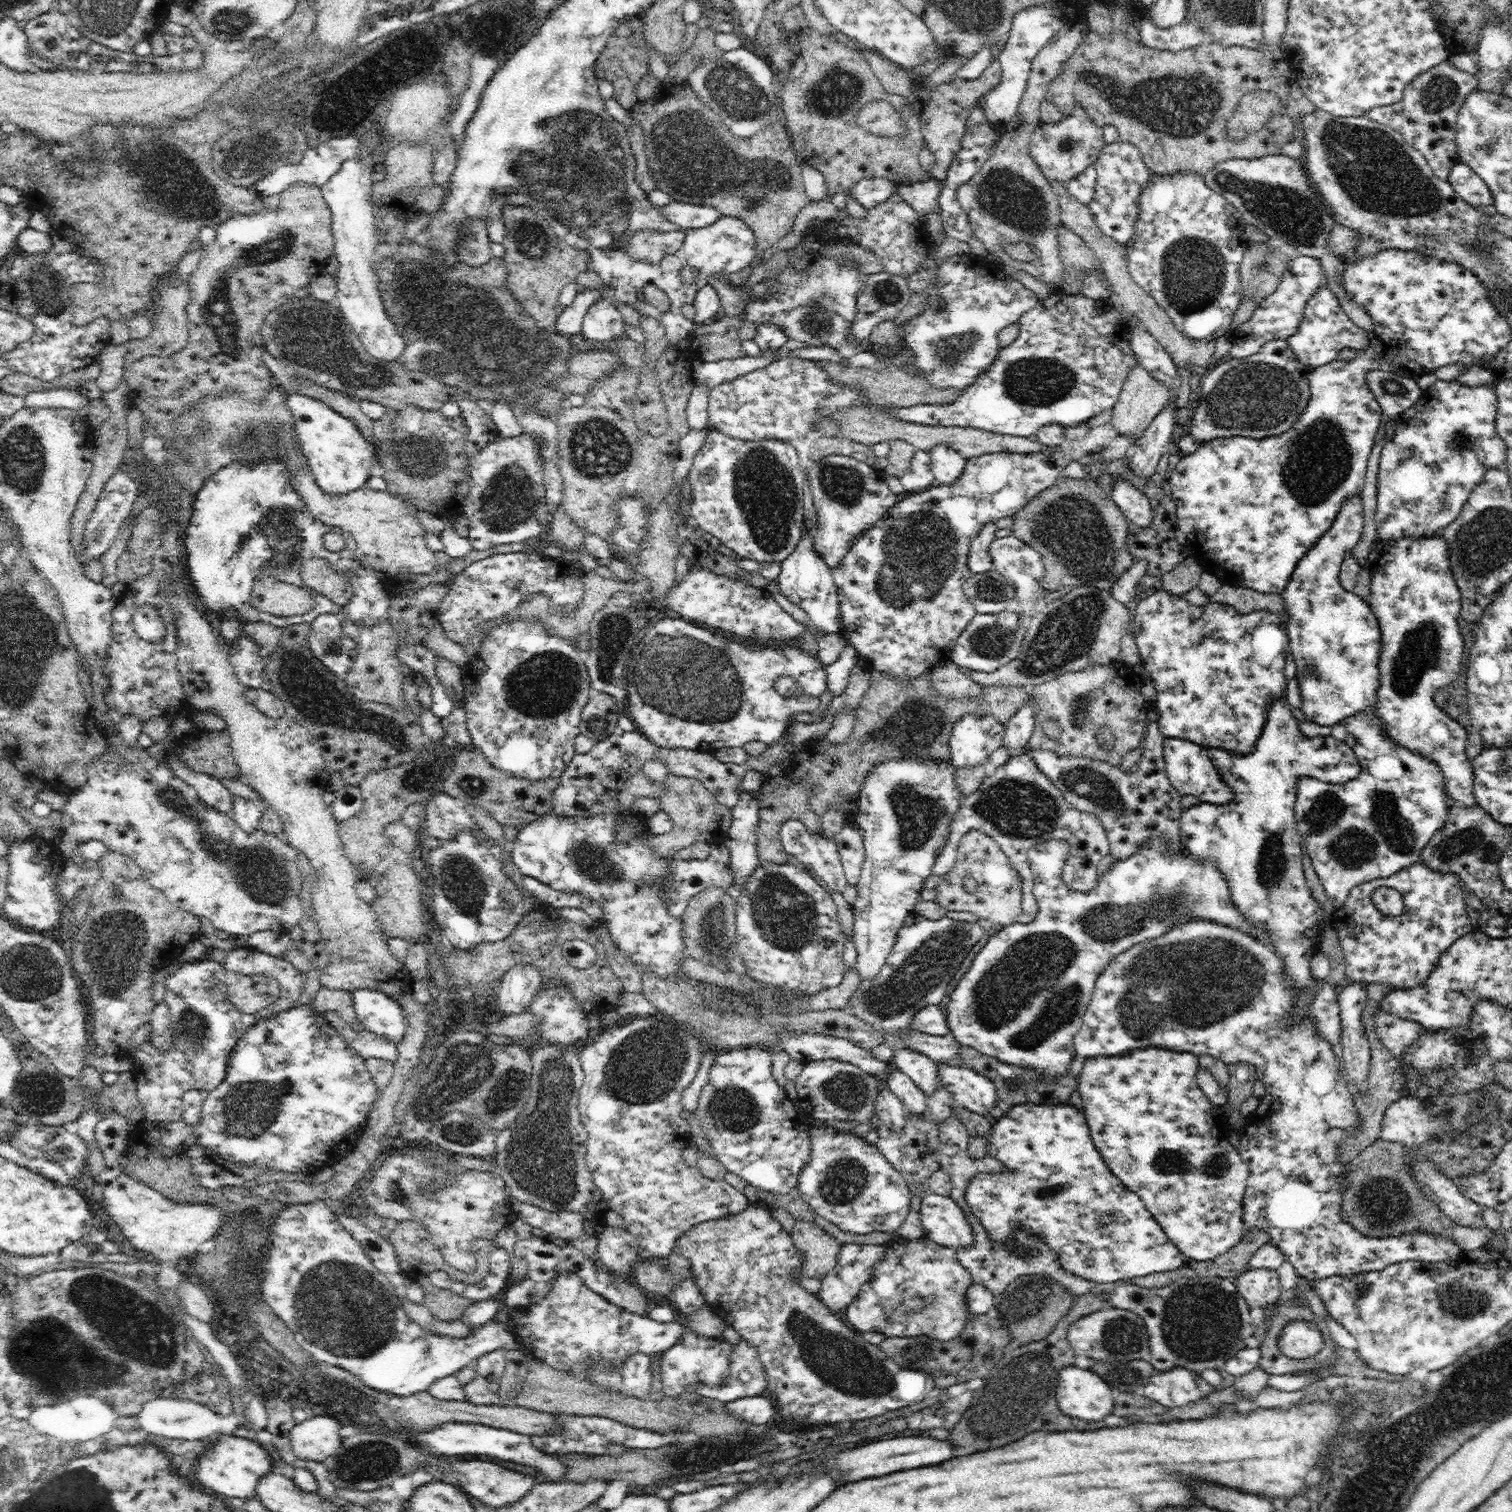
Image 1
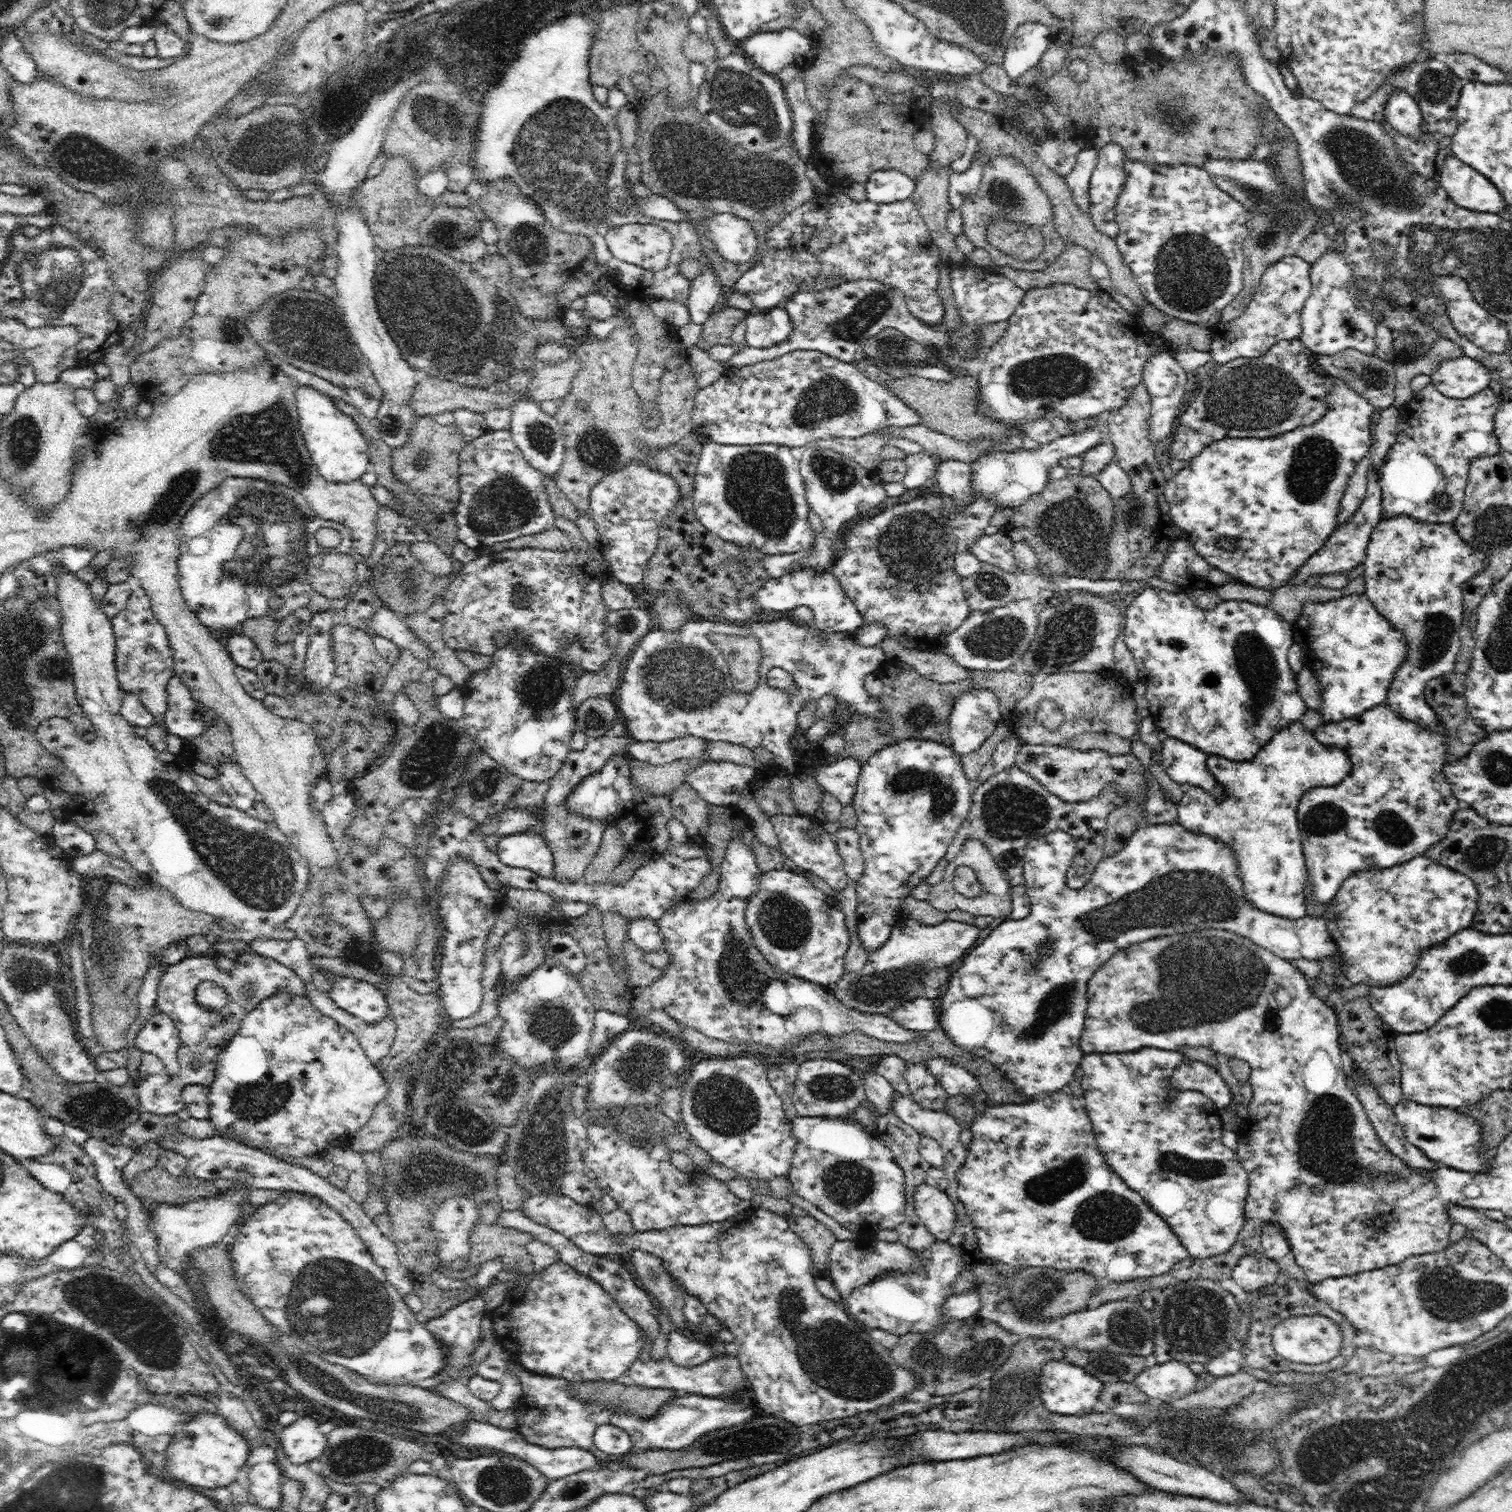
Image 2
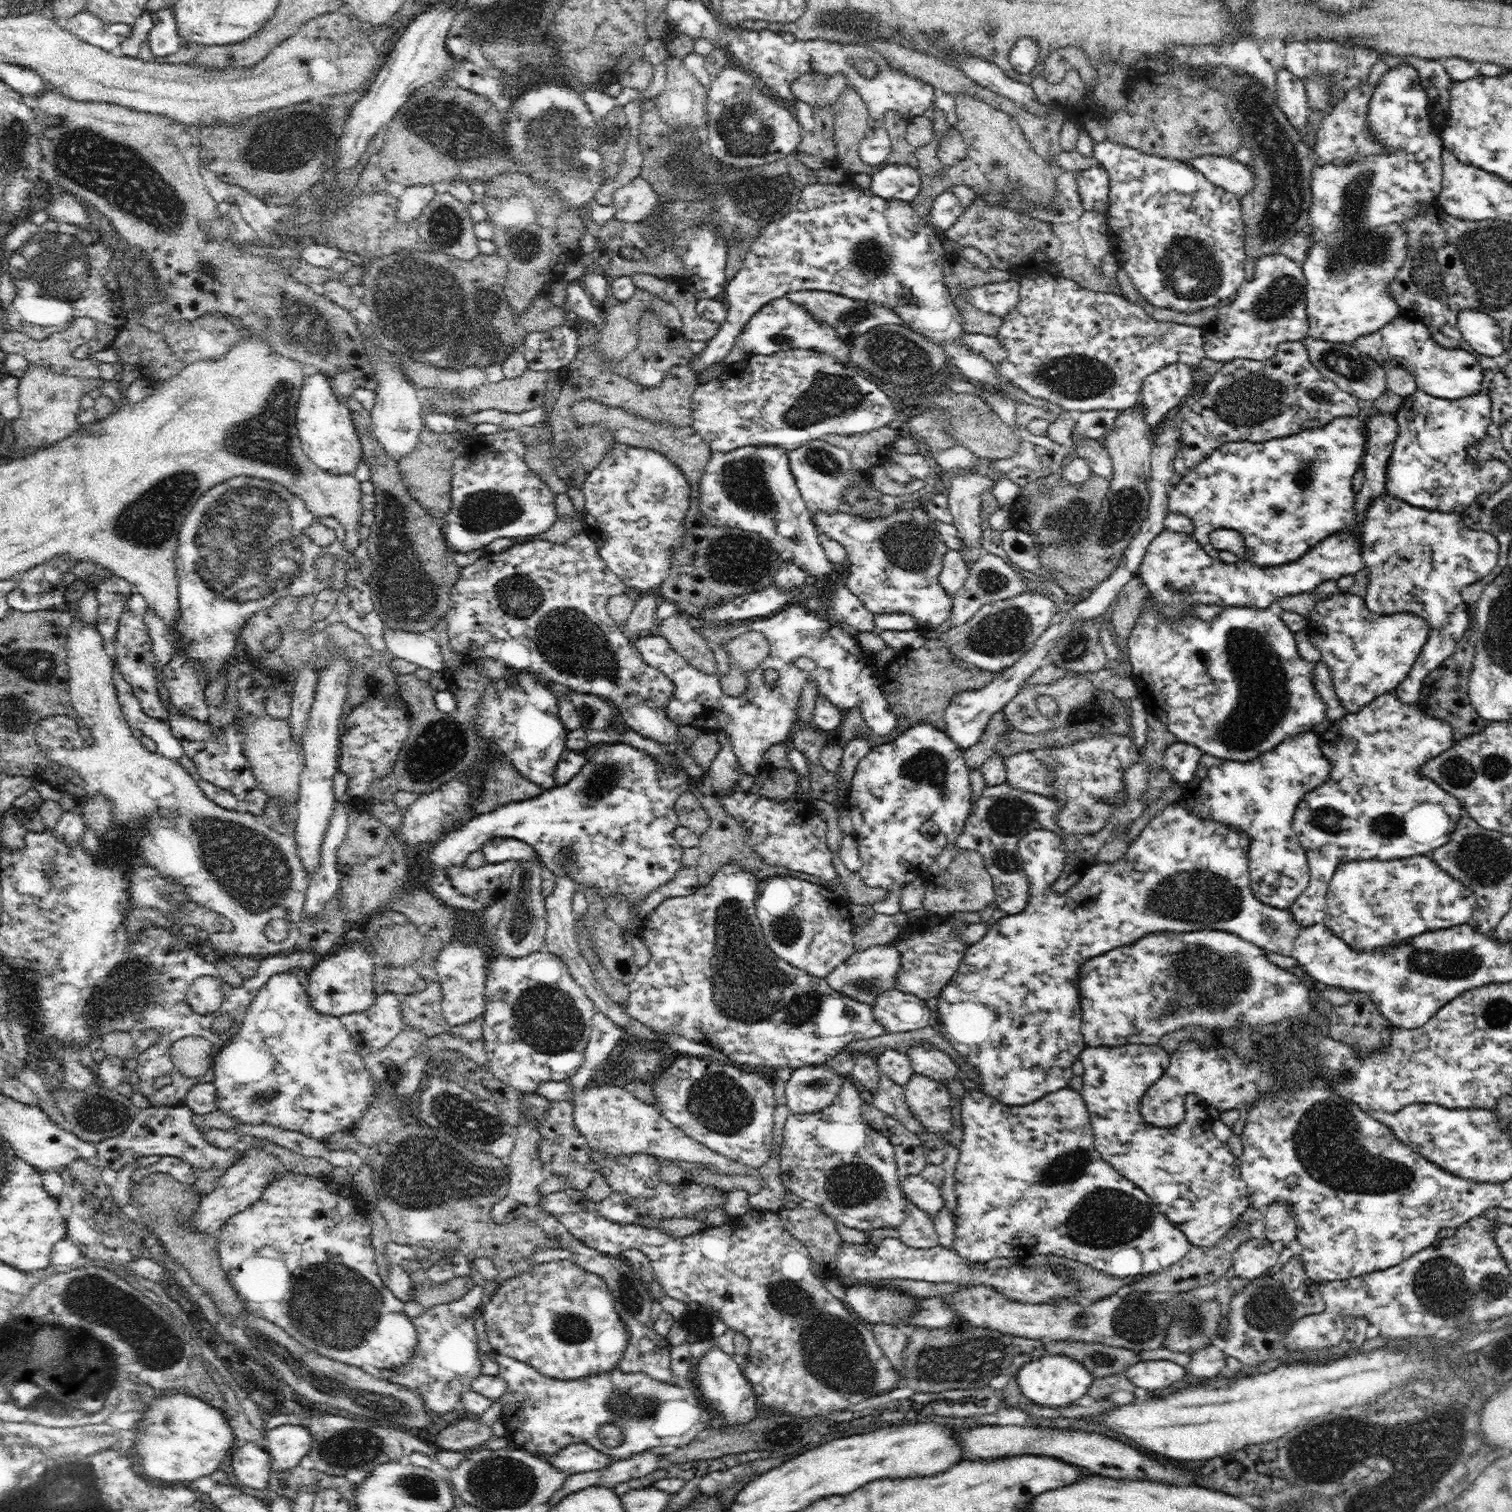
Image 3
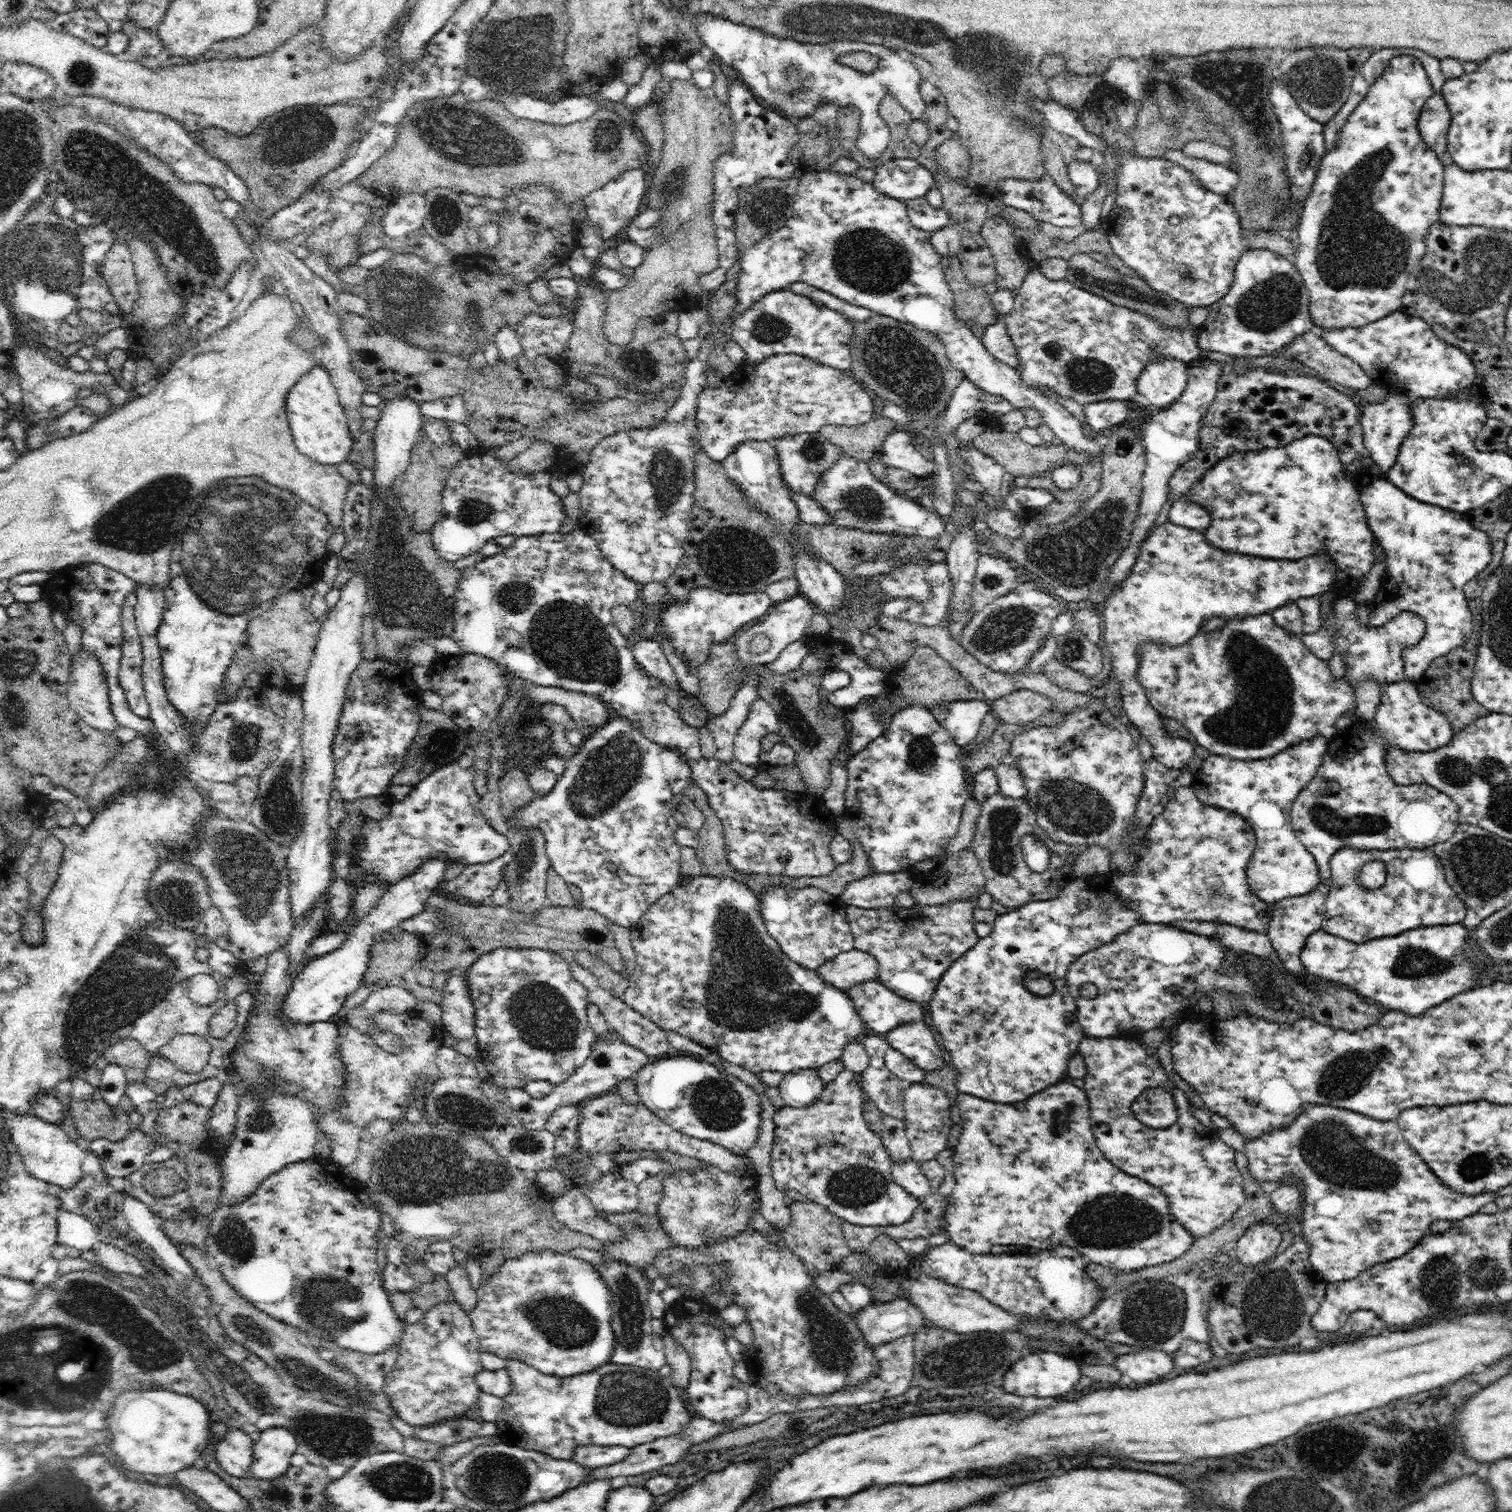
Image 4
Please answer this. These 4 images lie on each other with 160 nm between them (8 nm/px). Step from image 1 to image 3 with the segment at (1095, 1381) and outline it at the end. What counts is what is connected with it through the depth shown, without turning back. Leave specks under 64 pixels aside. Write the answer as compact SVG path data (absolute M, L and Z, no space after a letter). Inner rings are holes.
M1064 1354L1041 1356L1038 1360L1024 1364L1016 1374L1016 1384L1020 1385L1022 1394L1032 1402L1050 1408L1074 1404L1088 1392L1092 1380L1093 1376L1081 1362Z

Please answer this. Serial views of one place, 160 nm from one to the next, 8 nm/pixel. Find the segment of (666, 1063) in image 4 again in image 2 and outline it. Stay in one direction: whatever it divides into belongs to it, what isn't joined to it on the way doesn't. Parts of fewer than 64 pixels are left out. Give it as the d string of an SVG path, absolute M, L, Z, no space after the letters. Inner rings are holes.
M752 1055L702 1059L686 1069L679 1079L678 1087L682 1089L680 1115L684 1127L688 1129L691 1140L707 1151L715 1162L754 1180L769 1181L776 1176L787 1176L794 1156L796 1137L792 1135L791 1120L784 1113L783 1100L769 1083L764 1062Z

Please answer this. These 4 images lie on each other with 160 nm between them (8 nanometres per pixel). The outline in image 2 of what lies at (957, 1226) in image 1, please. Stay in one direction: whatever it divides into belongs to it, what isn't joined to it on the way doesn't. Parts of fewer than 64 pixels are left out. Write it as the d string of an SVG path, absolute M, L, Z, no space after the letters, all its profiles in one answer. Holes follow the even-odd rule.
M922 1184L914 1190L915 1213L938 1241L948 1241L954 1230L954 1203L945 1191Z

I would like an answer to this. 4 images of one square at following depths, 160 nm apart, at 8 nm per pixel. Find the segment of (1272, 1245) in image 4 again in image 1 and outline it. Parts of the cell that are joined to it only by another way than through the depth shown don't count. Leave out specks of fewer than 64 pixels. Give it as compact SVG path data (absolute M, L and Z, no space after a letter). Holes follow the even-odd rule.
M1248 1268L1237 1278L1236 1288L1250 1308L1266 1308L1280 1298L1279 1278L1271 1268Z

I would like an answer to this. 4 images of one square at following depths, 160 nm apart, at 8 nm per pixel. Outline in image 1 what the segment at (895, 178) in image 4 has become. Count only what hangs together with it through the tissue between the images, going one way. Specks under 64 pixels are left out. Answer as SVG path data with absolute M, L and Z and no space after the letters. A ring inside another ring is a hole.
M883 177L862 178L852 186L851 196L865 209L874 208L886 202L890 196L897 194L900 184Z

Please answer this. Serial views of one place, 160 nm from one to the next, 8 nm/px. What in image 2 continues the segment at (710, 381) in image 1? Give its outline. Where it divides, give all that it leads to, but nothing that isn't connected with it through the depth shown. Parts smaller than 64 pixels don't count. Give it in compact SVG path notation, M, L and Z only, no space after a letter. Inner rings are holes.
M872 279L846 281L837 287L814 292L796 292L786 298L783 306L792 321L789 339L770 348L745 346L722 366L740 367L756 364L762 360L774 360L794 350L817 350L838 360L855 363L860 356L865 340L878 334L884 328L892 327L912 339L914 343L930 348L951 350L951 330L947 327L936 328L918 320L908 310L906 299L900 290L891 288Z

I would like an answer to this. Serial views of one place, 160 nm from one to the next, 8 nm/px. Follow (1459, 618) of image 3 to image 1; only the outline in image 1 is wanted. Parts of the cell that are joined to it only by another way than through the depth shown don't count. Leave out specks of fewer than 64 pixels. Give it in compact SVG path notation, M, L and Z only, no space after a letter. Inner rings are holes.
M1440 534L1435 536L1404 536L1400 540L1381 540L1374 542L1364 566L1370 570L1372 584L1370 594L1364 597L1379 622L1382 650L1379 660L1380 686L1378 702L1370 711L1377 716L1379 723L1387 732L1391 742L1399 744L1424 758L1430 759L1442 771L1447 795L1464 806L1474 806L1472 796L1474 775L1472 763L1466 755L1466 730L1446 716L1435 704L1436 690L1450 684L1460 674L1462 660L1461 627L1457 621L1461 612L1461 592L1450 567L1448 545Z

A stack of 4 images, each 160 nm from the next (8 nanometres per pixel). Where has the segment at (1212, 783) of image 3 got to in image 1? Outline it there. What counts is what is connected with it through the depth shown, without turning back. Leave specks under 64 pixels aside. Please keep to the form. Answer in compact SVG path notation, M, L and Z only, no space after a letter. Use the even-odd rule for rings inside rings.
M1274 700L1267 706L1267 719L1264 730L1253 751L1241 755L1234 751L1221 748L1209 750L1212 764L1222 777L1222 780L1234 791L1234 796L1228 804L1199 803L1184 809L1180 816L1181 842L1186 853L1194 860L1207 860L1213 862L1216 868L1225 876L1228 883L1232 903L1240 910L1246 920L1252 925L1264 928L1268 933L1270 942L1280 955L1286 969L1291 986L1299 994L1302 988L1313 990L1311 1005L1307 1014L1315 1024L1315 1033L1332 1045L1332 1050L1340 1060L1343 1052L1341 1046L1342 1027L1339 1002L1334 987L1324 981L1317 980L1311 972L1310 958L1319 951L1321 935L1326 926L1324 923L1324 910L1312 897L1310 888L1306 885L1306 874L1302 869L1302 847L1300 847L1301 834L1297 829L1295 817L1295 802L1297 799L1296 783L1302 778L1312 778L1325 783L1344 784L1356 778L1361 771L1359 759L1353 748L1345 742L1334 737L1315 736L1306 738L1302 736L1299 721L1292 713L1293 706L1287 700Z

